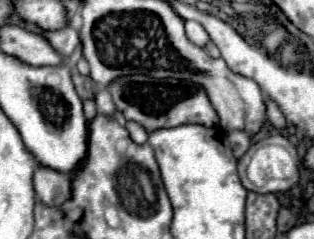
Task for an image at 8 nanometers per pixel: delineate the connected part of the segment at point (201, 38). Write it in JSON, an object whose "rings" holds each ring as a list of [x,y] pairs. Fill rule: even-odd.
{"rings":[[[186,22],[186,34],[188,34],[188,40],[194,42],[196,46],[204,46],[208,42],[208,34],[198,22]]]}

